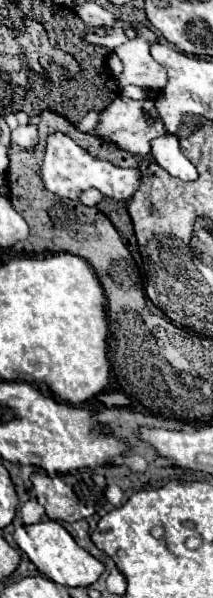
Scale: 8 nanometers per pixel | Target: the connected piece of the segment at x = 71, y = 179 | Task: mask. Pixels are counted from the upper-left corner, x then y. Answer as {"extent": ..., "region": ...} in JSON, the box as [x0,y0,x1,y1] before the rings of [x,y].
{"extent":[42,132,142,200],"region":[[[54,132],[48,136],[48,144],[46,144],[46,154],[44,154],[44,162],[42,162],[42,182],[44,182],[46,190],[50,190],[52,194],[56,194],[60,198],[78,200],[84,190],[96,188],[108,198],[128,200],[140,188],[142,174],[140,174],[140,170],[120,168],[112,162],[94,158],[88,150],[80,148],[70,136],[66,136],[62,132]]]}

